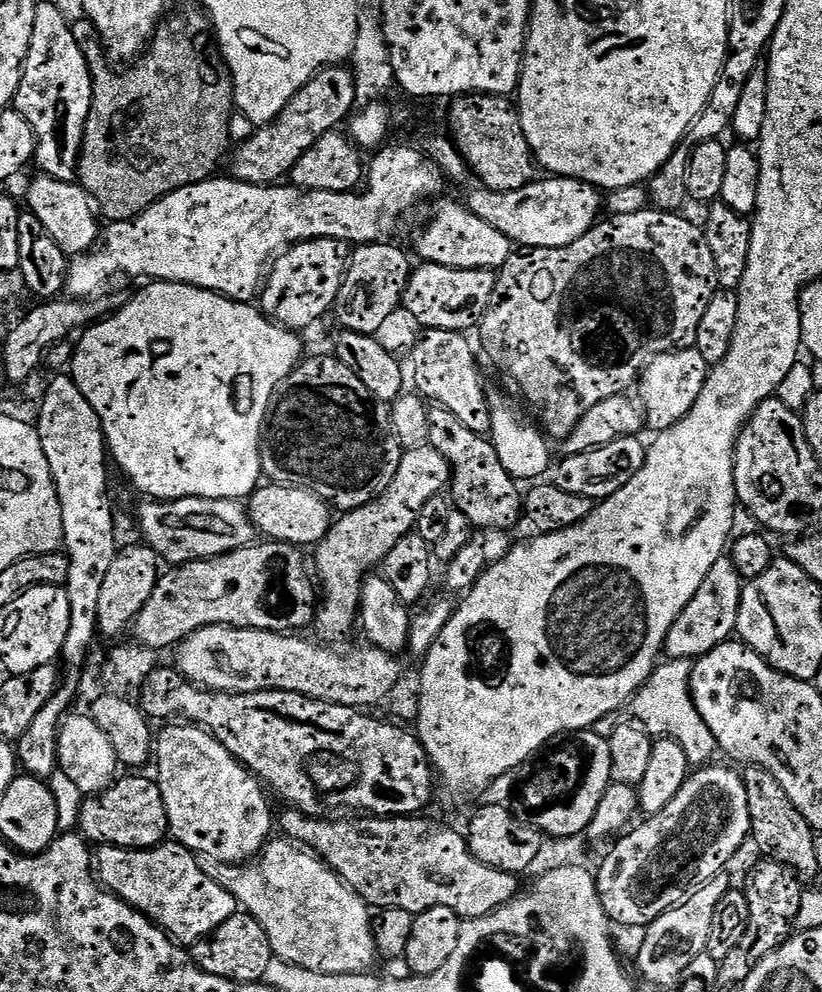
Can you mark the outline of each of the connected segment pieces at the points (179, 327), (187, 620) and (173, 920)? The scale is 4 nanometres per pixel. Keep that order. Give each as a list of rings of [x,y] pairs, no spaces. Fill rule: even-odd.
[[[148,282],[144,285],[146,285],[145,288],[142,289],[141,292],[121,310],[121,312],[118,312],[118,310],[113,311],[107,318],[93,323],[91,327],[80,336],[82,337],[85,335],[80,340],[80,352],[76,352],[72,356],[72,373],[70,373],[70,379],[72,383],[75,384],[76,389],[90,402],[90,406],[96,409],[98,418],[104,427],[104,439],[108,445],[108,450],[111,459],[114,461],[115,467],[117,464],[117,466],[132,479],[133,486],[136,487],[138,491],[145,492],[145,497],[153,500],[181,500],[187,496],[201,496],[207,500],[243,501],[245,498],[251,497],[252,493],[256,491],[258,485],[261,483],[262,469],[260,466],[260,453],[262,451],[262,429],[265,427],[266,417],[270,412],[270,405],[274,400],[272,391],[275,393],[277,389],[279,389],[283,380],[296,369],[296,365],[299,364],[302,359],[302,353],[300,353],[300,340],[296,337],[299,335],[297,335],[295,331],[273,322],[269,317],[264,315],[259,307],[253,306],[252,304],[241,304],[238,300],[231,300],[229,296],[220,296],[217,292],[211,292],[205,288],[196,288],[192,284],[185,284],[183,282]]]
[[[265,541],[264,544],[251,544],[247,548],[239,548],[225,555],[212,556],[206,560],[192,560],[190,563],[177,565],[167,569],[156,582],[154,592],[136,616],[132,627],[135,641],[145,645],[148,650],[161,652],[168,647],[171,649],[179,645],[190,634],[200,628],[208,628],[210,625],[225,624],[236,629],[262,629],[281,634],[298,632],[313,620],[315,607],[306,606],[310,594],[304,586],[311,577],[312,570],[308,556],[301,547],[295,544],[282,543],[280,541]],[[279,562],[284,566],[284,588],[292,602],[292,611],[288,614],[275,614],[267,610],[264,602],[268,594],[268,586],[272,580],[274,570]]]
[[[169,842],[165,848],[157,846],[143,850],[104,846],[95,853],[94,864],[98,869],[99,883],[107,891],[143,912],[173,941],[184,946],[211,937],[238,911],[236,897],[225,885],[223,888],[203,872],[199,859],[195,864],[178,862],[178,844],[175,842]]]

